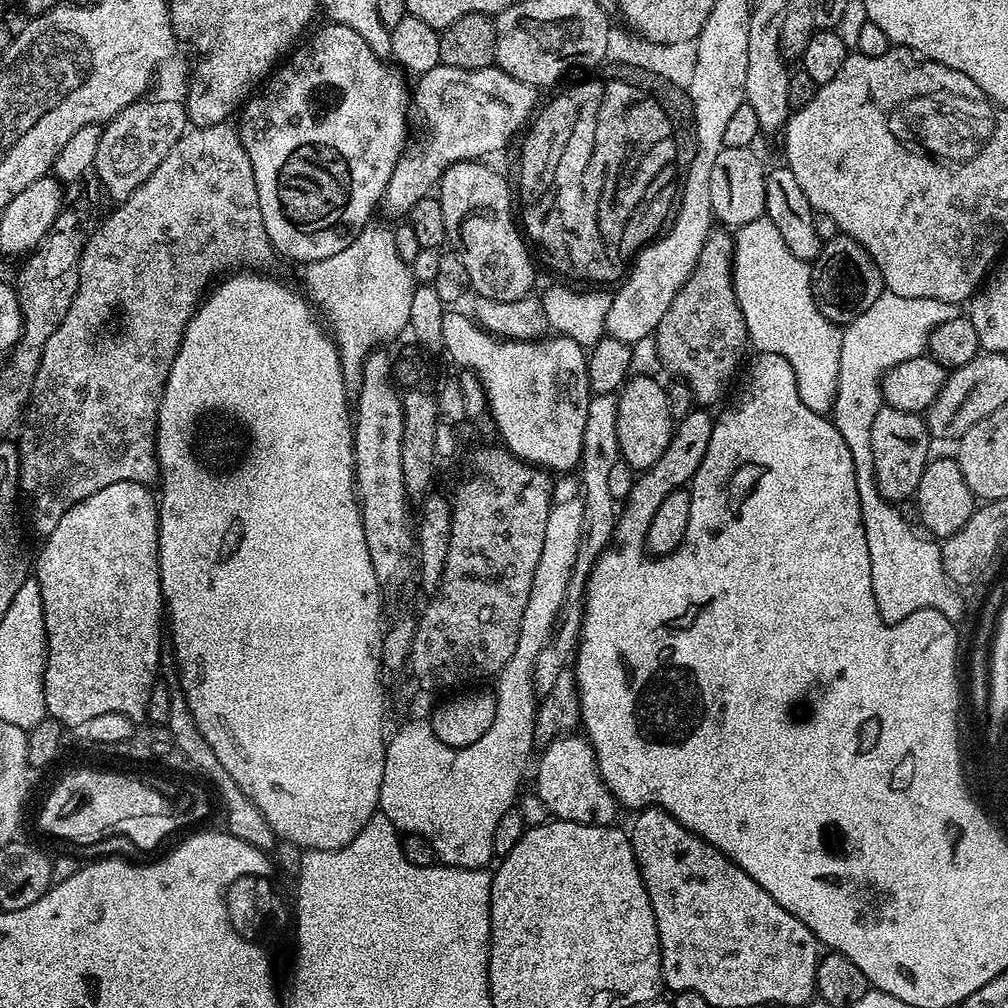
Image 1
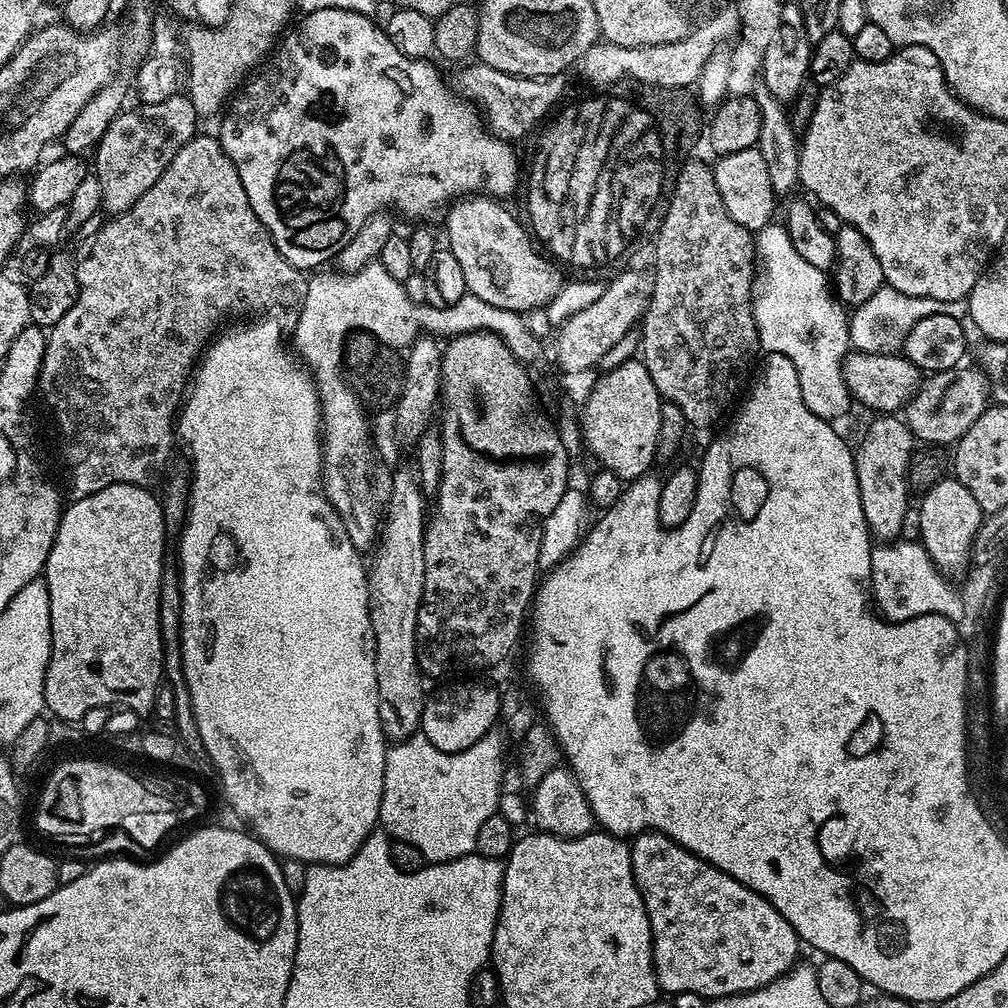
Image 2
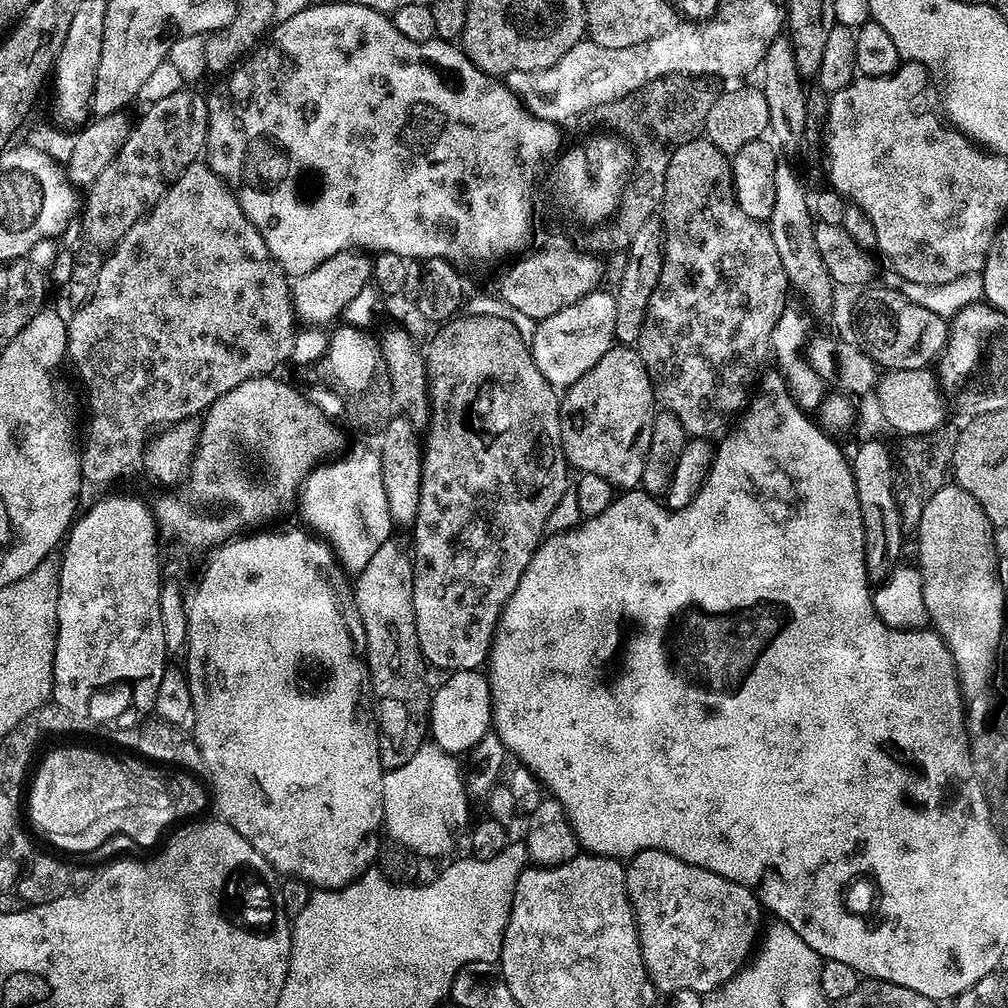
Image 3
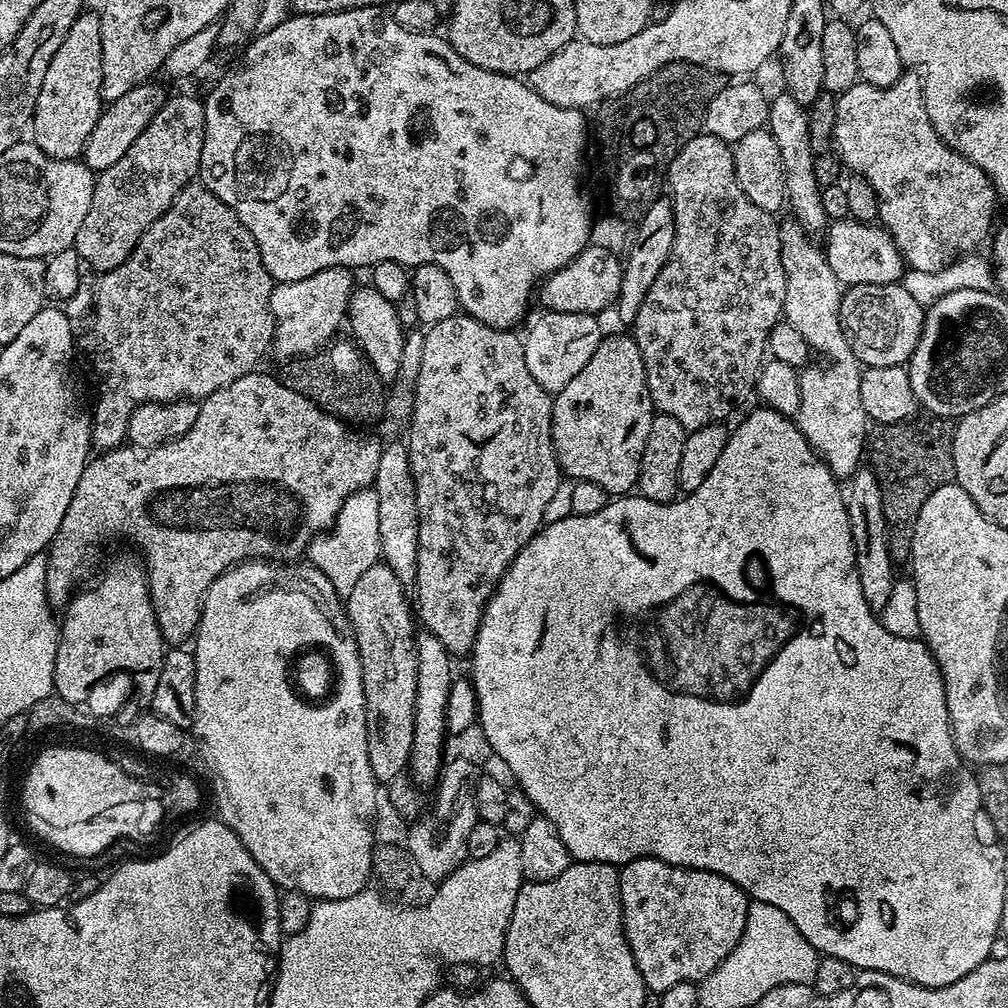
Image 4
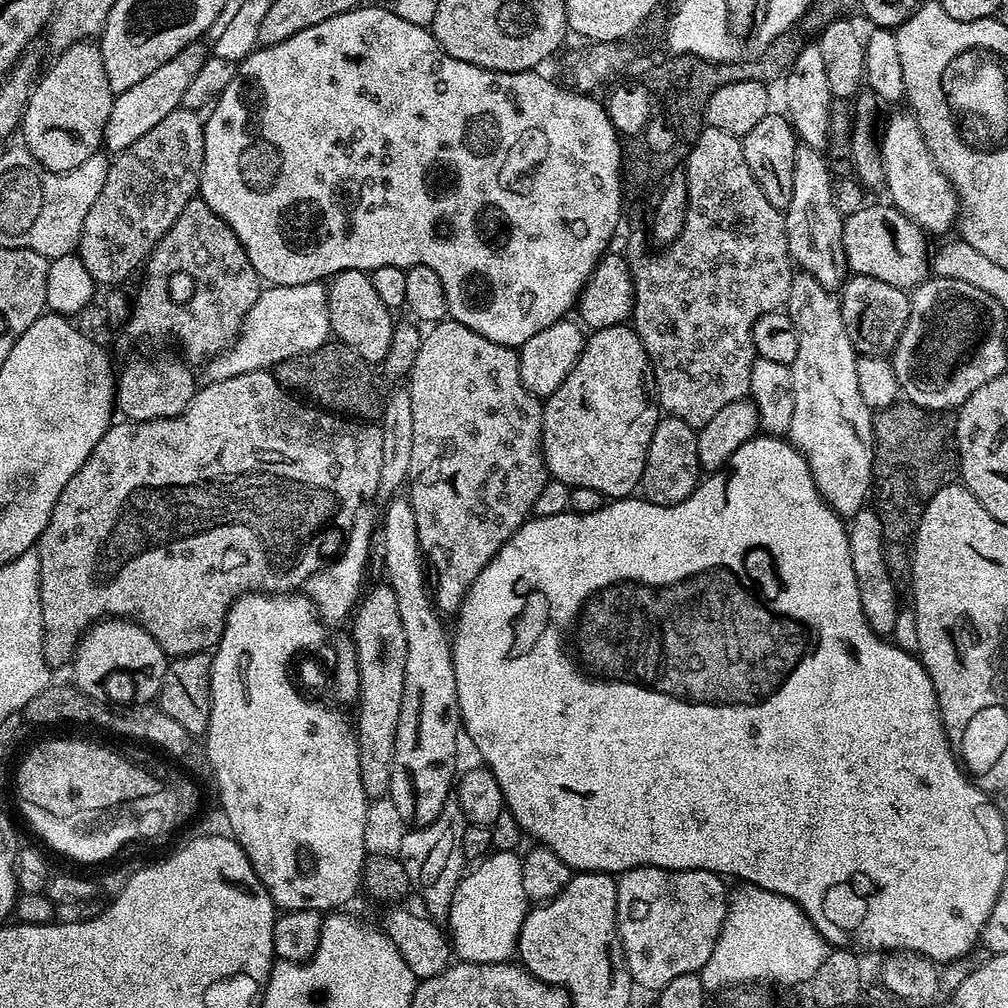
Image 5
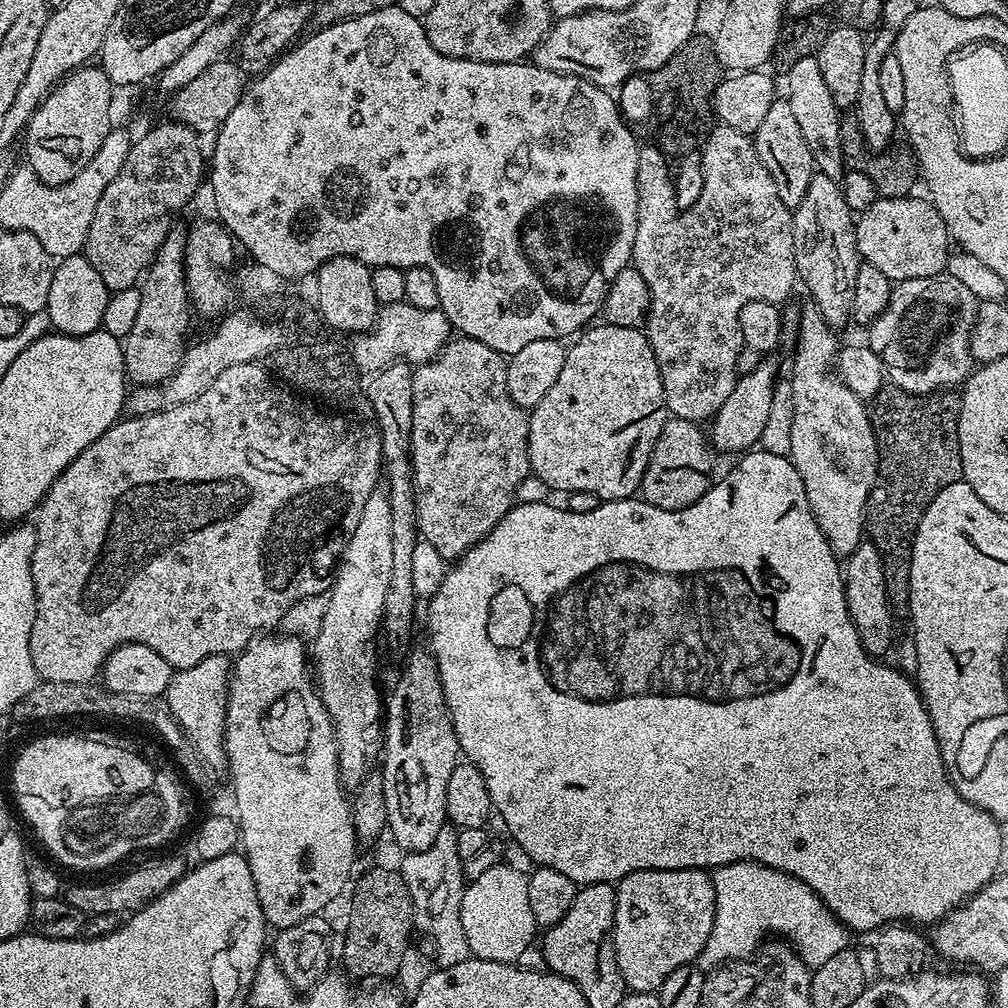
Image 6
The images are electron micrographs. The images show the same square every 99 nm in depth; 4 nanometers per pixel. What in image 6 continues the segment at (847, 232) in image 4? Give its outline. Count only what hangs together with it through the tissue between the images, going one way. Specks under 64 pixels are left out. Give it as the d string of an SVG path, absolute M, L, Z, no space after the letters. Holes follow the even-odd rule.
M916 194L878 198L874 206L859 213L855 226L856 249L860 251L861 261L882 270L890 281L930 278L947 269L950 255L948 227L931 199L919 200Z

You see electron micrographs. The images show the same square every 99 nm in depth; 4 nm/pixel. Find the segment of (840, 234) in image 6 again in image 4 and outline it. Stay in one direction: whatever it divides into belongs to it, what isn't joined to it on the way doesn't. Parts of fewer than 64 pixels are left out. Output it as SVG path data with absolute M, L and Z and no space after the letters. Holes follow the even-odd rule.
M780 90L780 93L774 95L768 102L768 123L766 125L768 132L778 142L778 154L782 154L782 170L784 171L784 190L786 193L786 204L790 209L791 215L804 227L805 232L809 234L823 233L826 225L829 223L826 214L822 210L822 198L820 197L821 184L814 178L814 156L810 146L810 126L808 125L808 108L799 104L796 99L786 90Z

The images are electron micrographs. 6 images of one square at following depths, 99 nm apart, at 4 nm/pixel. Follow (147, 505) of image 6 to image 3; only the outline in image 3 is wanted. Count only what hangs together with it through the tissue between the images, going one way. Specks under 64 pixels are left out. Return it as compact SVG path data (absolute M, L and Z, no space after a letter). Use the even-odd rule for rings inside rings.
M271 375L256 376L252 380L234 386L222 398L218 398L208 411L203 413L203 428L200 441L192 459L191 469L186 476L186 484L192 487L192 492L204 503L205 512L192 520L193 528L188 532L188 540L196 548L211 549L221 542L243 533L255 520L264 520L271 510L272 504L288 504L297 499L304 480L312 473L312 469L325 459L331 444L339 442L340 438L332 426L333 421L323 416L313 406L303 391L298 392L280 380L272 380ZM236 439L248 444L252 452L260 452L268 444L268 472L260 476L260 480L248 481L246 473L240 469L240 460L236 457Z

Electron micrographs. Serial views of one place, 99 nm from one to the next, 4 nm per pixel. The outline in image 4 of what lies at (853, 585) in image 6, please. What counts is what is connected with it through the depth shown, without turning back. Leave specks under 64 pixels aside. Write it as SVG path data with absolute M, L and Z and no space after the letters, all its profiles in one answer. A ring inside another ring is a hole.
M864 466L851 477L846 488L846 503L852 541L856 544L856 569L858 582L862 582L862 598L866 598L866 606L874 613L880 613L890 602L890 590L894 590L898 579L895 572L892 553L888 551L888 523L884 517L882 490L871 467Z

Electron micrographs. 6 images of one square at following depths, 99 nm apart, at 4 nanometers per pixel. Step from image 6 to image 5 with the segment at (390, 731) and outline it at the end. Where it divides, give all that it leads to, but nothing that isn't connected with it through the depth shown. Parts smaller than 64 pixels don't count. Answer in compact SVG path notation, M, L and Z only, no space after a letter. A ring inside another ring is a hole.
M397 494L383 505L378 544L384 547L383 579L398 598L398 614L406 634L406 682L402 685L402 710L398 710L398 734L394 738L394 766L388 796L404 821L412 826L434 822L454 792L456 743L462 740L458 682L454 678L452 641L436 611L430 590L424 586L424 560L418 542L418 526L407 495Z

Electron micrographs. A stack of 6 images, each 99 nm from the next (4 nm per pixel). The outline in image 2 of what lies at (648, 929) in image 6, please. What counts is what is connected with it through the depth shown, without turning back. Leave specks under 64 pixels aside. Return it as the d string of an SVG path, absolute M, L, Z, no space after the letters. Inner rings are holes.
M641 832L631 841L630 847L632 849L632 873L636 879L642 902L646 906L646 914L650 918L652 965L656 971L656 983L663 991L665 988L668 994L693 992L694 994L702 994L706 998L733 996L739 992L753 992L766 986L771 980L785 976L797 963L798 957L796 955L799 954L800 948L802 949L802 941L796 935L794 926L790 926L790 922L786 922L786 918L782 918L782 914L778 914L778 910L774 910L774 906L770 906L770 902L766 902L766 898L762 898L754 890L742 886L742 882L730 878L730 874L718 870L714 865L695 856L690 850L678 846L678 842L674 842L669 836L663 836L661 832Z

